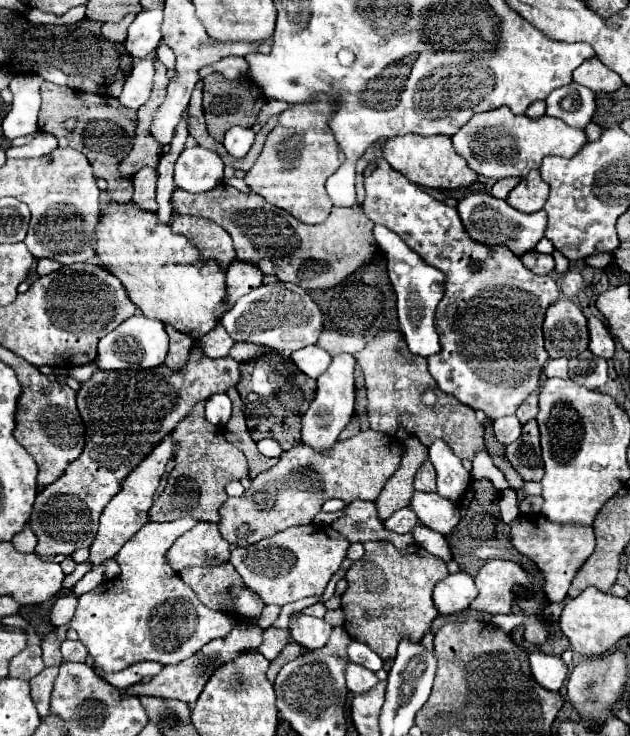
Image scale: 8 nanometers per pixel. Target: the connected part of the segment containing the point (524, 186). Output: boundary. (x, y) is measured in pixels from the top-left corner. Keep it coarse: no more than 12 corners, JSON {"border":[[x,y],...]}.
{"border":[[531,170],[509,192],[507,204],[537,212],[549,196],[549,184]]}

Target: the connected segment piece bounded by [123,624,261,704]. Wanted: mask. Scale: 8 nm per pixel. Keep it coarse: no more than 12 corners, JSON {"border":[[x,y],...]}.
{"border":[[237,624],[177,666],[125,694],[199,698],[219,666],[261,646],[261,628]]}

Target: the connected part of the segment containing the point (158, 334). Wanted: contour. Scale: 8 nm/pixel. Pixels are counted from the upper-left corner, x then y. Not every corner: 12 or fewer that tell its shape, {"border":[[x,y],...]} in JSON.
{"border":[[135,314],[99,342],[101,370],[157,368],[169,336]]}

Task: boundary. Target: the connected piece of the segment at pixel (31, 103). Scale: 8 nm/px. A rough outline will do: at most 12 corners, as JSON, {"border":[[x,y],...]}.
{"border":[[15,76],[13,104],[3,120],[9,140],[39,130],[43,78]]}

